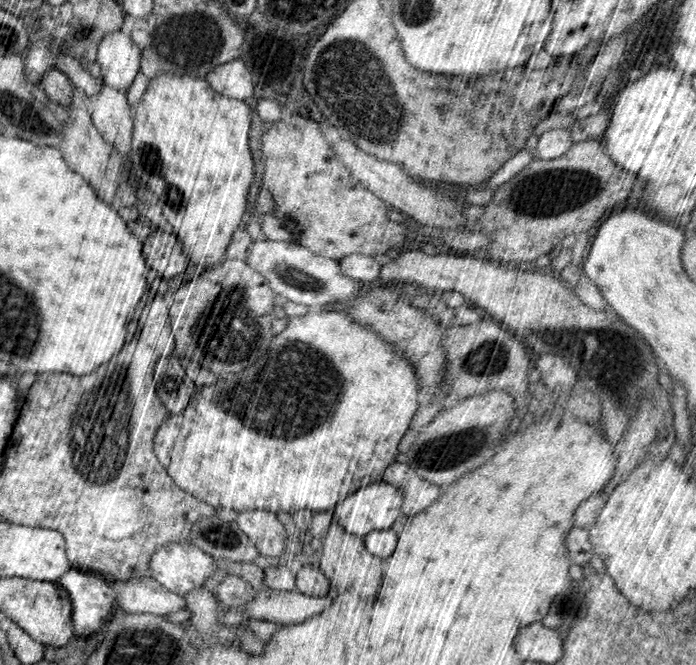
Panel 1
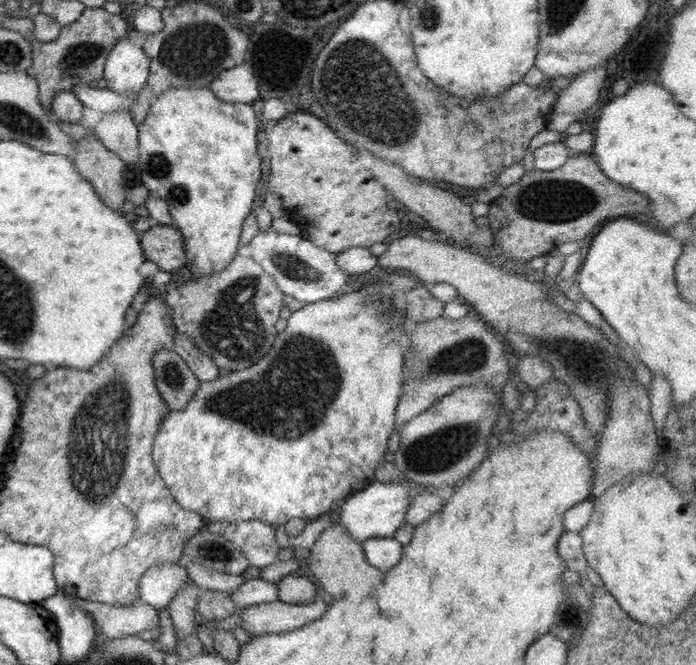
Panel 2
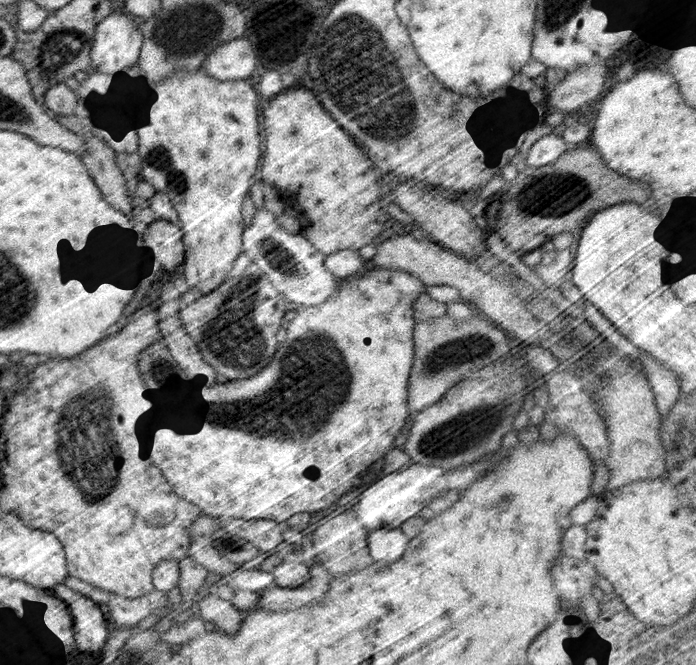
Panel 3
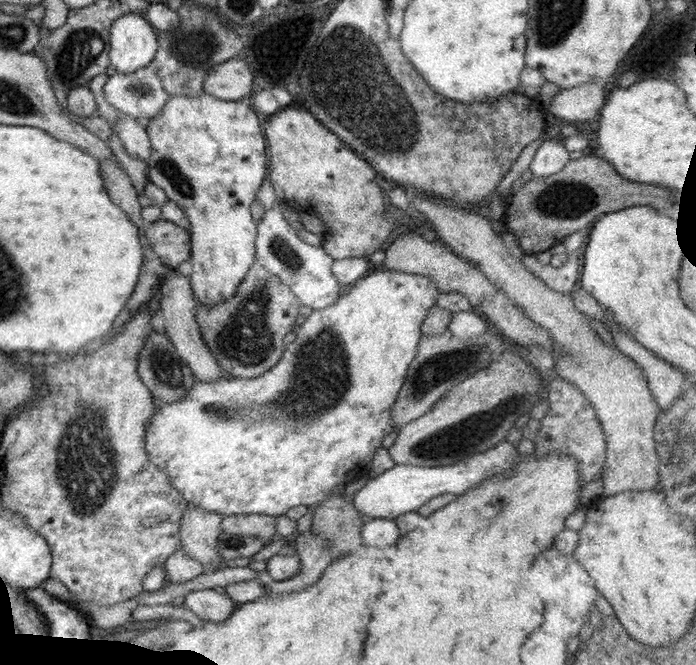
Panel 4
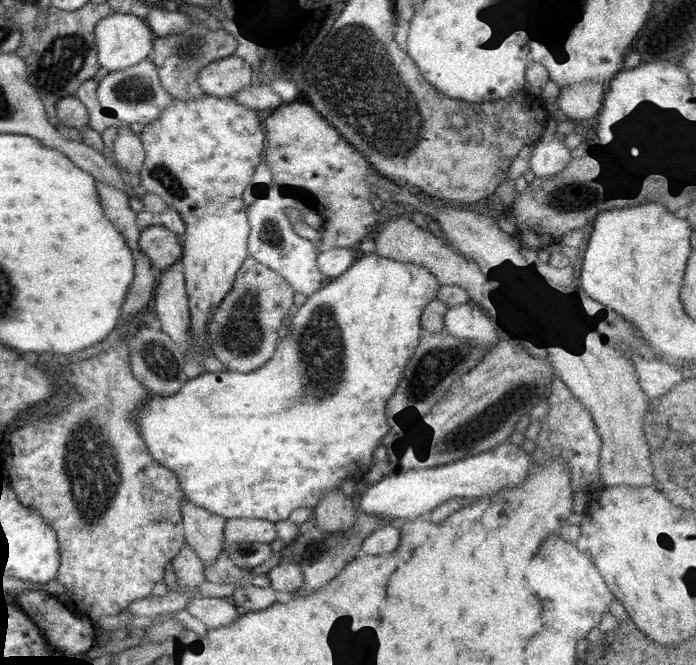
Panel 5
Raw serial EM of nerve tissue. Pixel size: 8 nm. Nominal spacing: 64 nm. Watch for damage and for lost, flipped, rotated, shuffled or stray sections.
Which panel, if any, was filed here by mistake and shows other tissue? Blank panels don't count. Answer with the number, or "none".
none

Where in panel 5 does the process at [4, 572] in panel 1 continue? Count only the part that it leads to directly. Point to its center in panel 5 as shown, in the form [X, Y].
[19, 546]

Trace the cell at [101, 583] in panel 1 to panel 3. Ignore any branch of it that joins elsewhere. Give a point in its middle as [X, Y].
[89, 623]

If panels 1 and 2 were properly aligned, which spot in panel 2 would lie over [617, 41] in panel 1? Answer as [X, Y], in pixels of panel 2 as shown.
[601, 60]

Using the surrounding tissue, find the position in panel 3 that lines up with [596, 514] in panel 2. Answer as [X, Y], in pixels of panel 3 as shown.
[603, 511]

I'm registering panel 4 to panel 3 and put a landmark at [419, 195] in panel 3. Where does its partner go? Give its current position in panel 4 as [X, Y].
[427, 198]

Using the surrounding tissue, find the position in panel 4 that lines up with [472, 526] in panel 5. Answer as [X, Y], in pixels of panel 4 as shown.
[467, 521]

